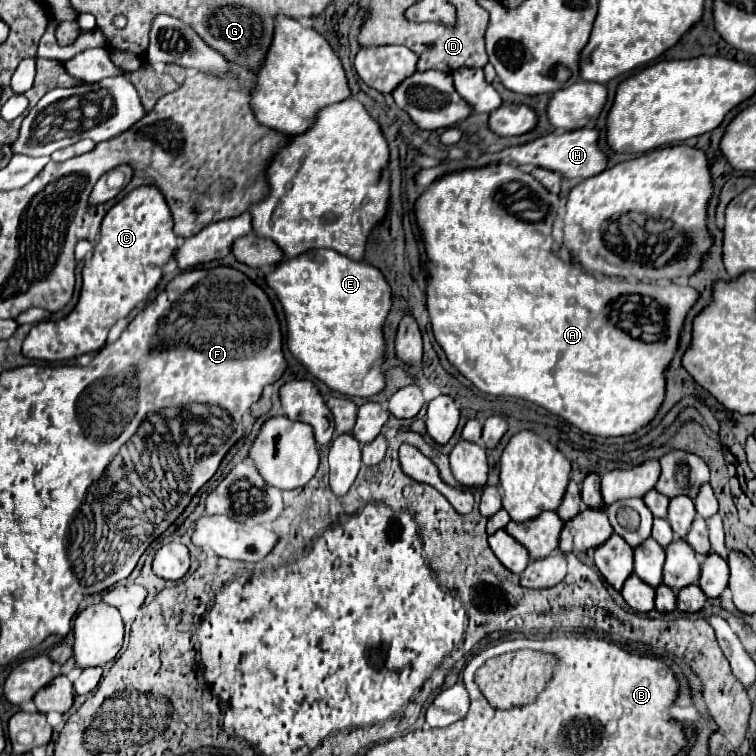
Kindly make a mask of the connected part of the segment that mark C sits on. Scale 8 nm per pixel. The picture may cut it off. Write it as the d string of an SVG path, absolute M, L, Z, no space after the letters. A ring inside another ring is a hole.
M140 186L128 192L102 220L100 240L94 246L92 258L82 268L78 304L60 320L32 326L22 344L22 354L34 360L62 362L100 350L106 344L110 328L156 288L162 266L172 258L174 250L176 234L172 232L172 214L164 196L154 186Z

